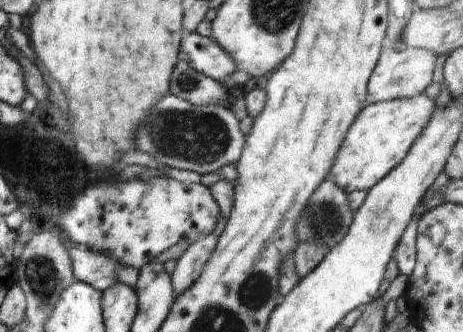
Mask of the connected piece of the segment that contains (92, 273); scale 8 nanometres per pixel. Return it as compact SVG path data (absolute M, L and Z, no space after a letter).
M85 246L71 247L67 253L77 281L86 283L100 292L118 281L117 268L121 265L115 260L103 254L96 254Z

